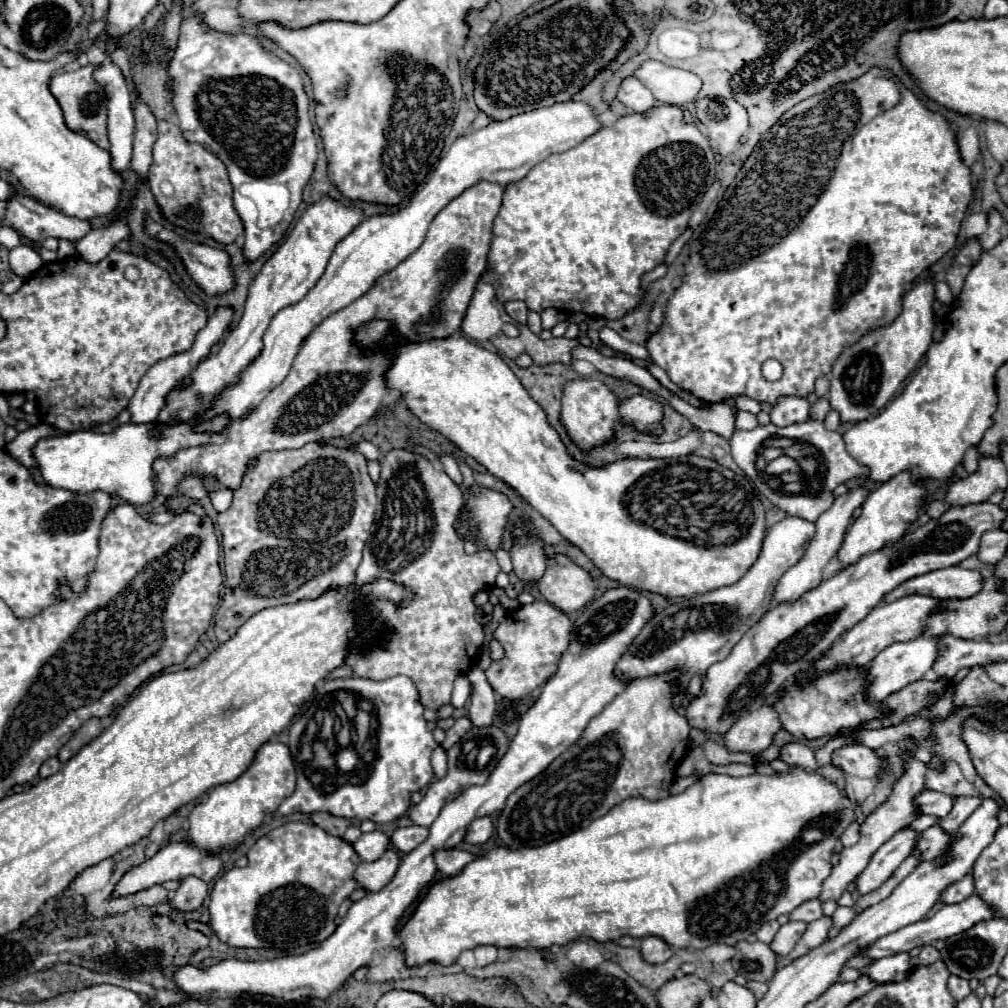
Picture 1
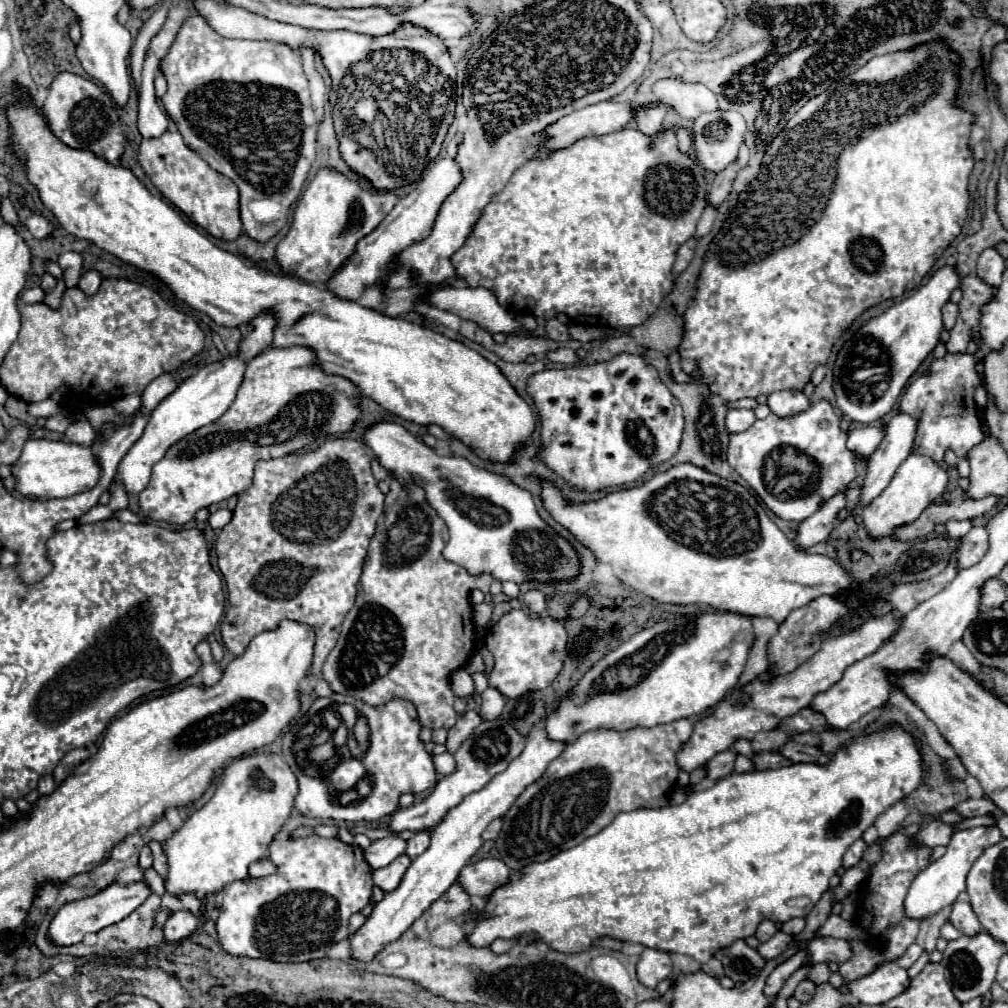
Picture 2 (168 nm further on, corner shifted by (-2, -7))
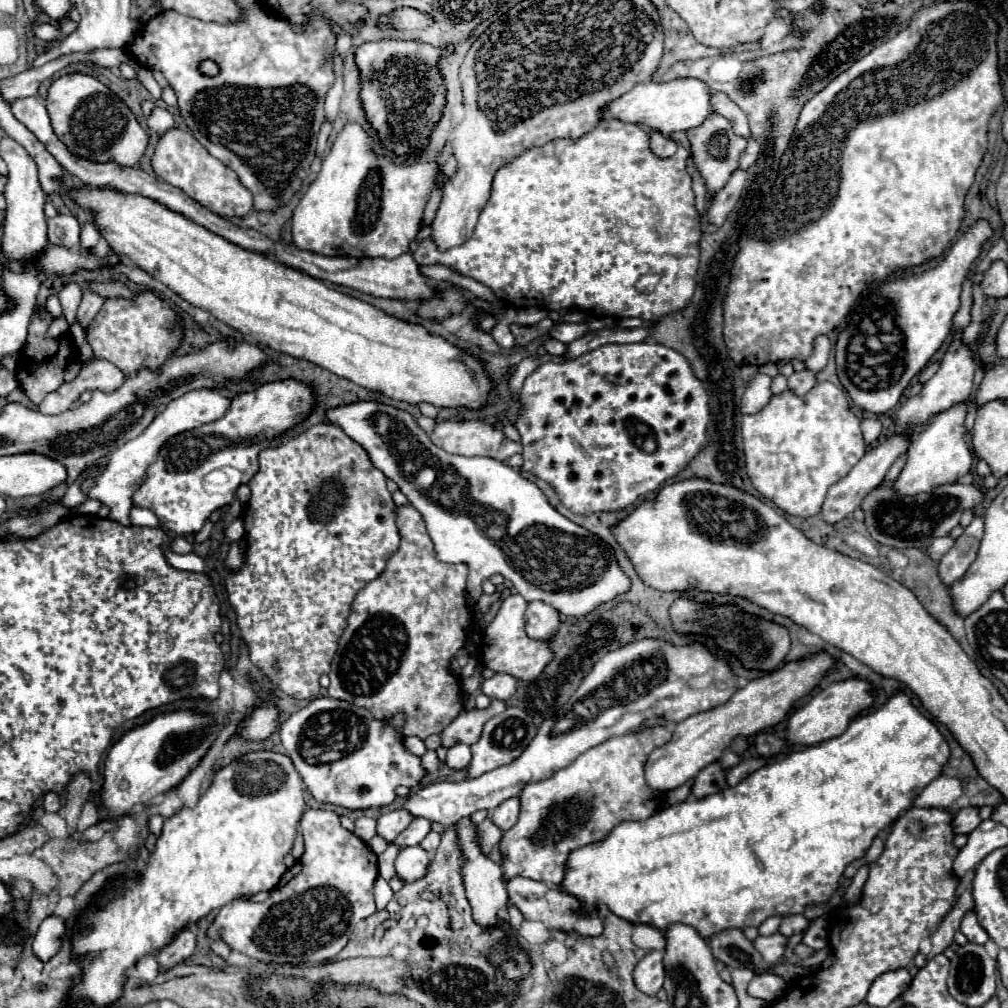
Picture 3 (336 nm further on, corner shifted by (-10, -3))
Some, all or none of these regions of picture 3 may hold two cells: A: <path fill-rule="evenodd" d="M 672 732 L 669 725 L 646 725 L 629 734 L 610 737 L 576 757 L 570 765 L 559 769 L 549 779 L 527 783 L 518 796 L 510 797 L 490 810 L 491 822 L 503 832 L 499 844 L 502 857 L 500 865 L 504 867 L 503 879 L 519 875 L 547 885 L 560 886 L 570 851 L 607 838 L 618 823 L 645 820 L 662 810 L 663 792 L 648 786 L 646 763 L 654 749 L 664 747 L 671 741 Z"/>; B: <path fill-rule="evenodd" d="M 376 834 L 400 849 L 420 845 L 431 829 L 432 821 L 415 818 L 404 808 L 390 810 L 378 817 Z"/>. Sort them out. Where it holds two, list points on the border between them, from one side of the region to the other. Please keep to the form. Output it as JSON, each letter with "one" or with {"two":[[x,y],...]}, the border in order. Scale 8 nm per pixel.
{"A":{"two":[[518,796],[519,812],[517,819],[512,827],[503,832]]},"B":{"two":[[416,819],[403,830],[392,843]]}}

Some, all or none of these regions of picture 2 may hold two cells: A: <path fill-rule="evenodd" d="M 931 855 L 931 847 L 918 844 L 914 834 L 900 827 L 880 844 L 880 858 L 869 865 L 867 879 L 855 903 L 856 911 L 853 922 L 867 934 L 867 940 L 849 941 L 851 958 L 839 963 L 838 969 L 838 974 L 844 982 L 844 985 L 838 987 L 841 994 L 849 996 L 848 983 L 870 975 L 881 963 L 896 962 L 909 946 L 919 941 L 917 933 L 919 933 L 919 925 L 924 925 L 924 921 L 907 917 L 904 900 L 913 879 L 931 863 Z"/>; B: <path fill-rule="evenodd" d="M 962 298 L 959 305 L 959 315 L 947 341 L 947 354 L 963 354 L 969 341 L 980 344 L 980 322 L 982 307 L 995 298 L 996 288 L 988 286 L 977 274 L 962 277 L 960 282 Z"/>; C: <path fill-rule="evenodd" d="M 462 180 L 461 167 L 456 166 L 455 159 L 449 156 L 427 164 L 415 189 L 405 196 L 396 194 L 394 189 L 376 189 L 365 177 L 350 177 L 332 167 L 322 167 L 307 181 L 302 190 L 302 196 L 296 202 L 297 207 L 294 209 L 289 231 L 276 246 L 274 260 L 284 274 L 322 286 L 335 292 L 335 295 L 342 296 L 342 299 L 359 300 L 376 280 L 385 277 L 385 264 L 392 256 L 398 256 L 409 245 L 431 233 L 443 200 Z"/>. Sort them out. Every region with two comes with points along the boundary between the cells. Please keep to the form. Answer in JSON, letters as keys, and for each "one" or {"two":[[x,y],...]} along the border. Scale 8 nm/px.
{"A":"one","B":"one","C":{"two":[[400,195],[393,208],[355,246],[354,252],[345,264],[322,286]]}}

